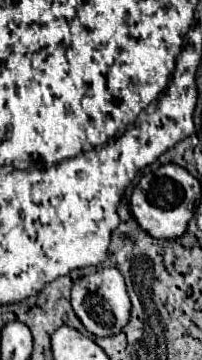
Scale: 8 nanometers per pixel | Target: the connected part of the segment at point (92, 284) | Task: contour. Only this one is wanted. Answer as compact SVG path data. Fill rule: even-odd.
M106 267L92 275L78 279L72 287L72 309L88 333L96 337L118 335L124 329L124 325L128 323L130 309L132 309L132 303L126 293L126 285L124 285L120 271L116 267Z

